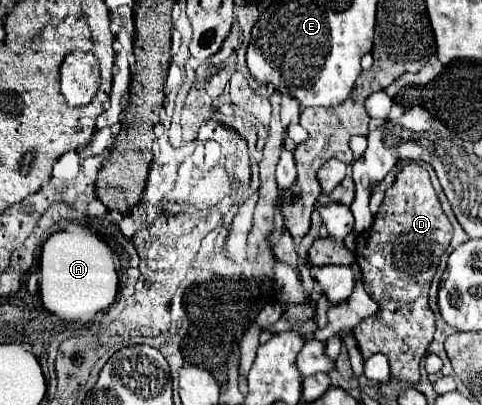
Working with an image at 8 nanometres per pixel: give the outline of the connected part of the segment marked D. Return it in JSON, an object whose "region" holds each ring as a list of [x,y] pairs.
{"region":[[[416,162],[396,170],[396,180],[386,190],[372,226],[356,238],[356,264],[362,272],[364,290],[378,304],[378,310],[354,328],[354,336],[364,358],[376,352],[388,358],[390,372],[396,380],[420,380],[418,366],[436,328],[434,314],[428,306],[428,290],[450,238],[452,226],[440,208],[430,176]]]}

